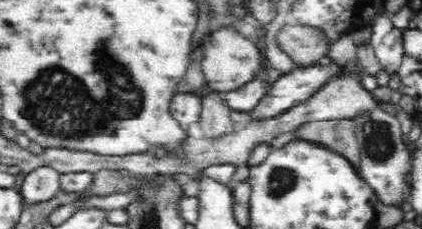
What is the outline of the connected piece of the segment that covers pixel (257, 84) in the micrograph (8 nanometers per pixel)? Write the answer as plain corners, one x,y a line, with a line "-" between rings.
261,70
258,71
253,81
246,83
241,89
225,93
210,92
218,95
218,98
228,106
228,109
250,114
259,105
259,101
266,95
267,83
268,75
265,70

